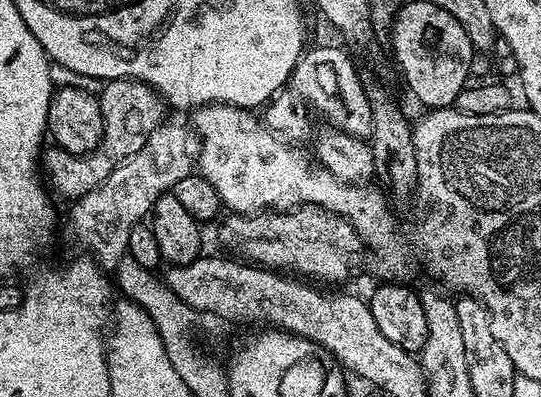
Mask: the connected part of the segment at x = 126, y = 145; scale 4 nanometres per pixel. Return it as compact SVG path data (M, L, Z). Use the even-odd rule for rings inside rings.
M110 81L98 94L102 107L102 123L104 134L100 146L92 153L79 157L65 149L48 147L42 153L42 171L51 188L64 197L78 199L91 189L97 189L123 161L130 159L138 151L142 151L142 143L150 139L150 131L154 131L165 120L166 102L156 90L142 81Z

